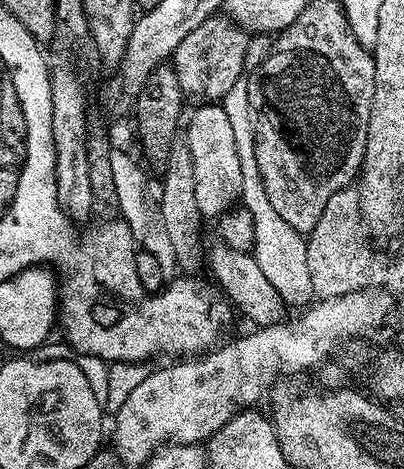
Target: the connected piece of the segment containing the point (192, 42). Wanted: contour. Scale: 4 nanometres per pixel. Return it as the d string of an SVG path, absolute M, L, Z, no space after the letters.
M213 16L198 24L198 28L194 28L194 32L190 32L186 40L178 44L170 59L170 68L178 76L178 84L185 99L193 98L193 103L196 104L216 104L223 100L226 92L230 92L230 88L241 81L243 74L240 73L243 72L244 61L248 58L248 38L250 39L249 31L240 29L235 22L228 21L224 16Z

